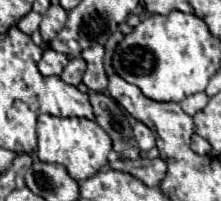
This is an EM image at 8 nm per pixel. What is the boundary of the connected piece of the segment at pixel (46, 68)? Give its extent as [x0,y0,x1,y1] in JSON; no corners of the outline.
[39,49,69,75]

